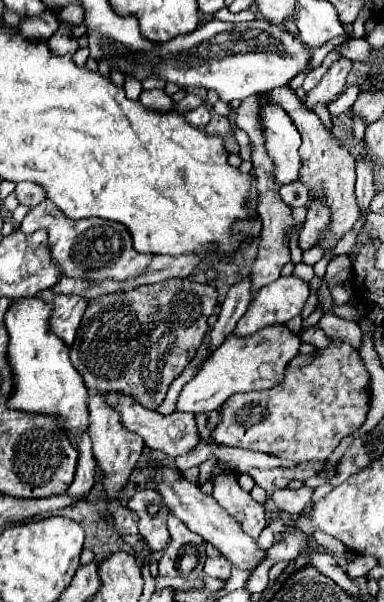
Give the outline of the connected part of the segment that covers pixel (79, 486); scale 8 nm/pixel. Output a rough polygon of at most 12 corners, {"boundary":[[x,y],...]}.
{"boundary":[[87,432],[77,440],[79,460],[67,490],[73,494],[93,488],[97,462]]}

